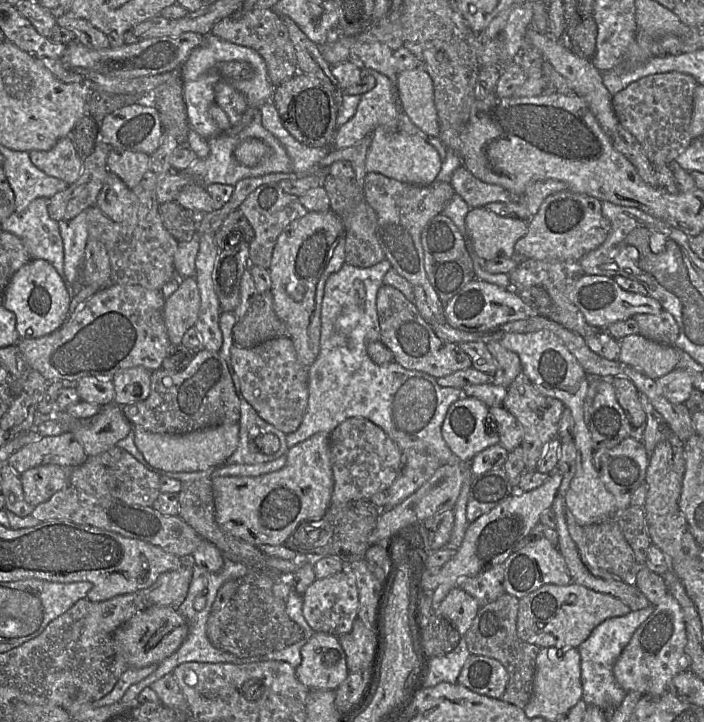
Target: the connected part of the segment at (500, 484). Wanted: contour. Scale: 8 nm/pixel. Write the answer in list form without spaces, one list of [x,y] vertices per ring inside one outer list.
[[[503,467],[494,468],[477,476],[472,475],[466,507],[468,522],[475,521],[505,501],[513,495],[513,489]]]

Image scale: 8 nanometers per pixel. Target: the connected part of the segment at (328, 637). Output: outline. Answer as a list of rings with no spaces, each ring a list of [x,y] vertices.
[[[315,632],[301,649],[302,662],[296,668],[298,680],[309,689],[336,690],[348,676],[346,654],[335,635]]]

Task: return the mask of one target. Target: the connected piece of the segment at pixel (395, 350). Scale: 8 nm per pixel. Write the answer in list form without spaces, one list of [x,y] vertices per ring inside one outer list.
[[[383,284],[377,293],[377,313],[380,341],[392,352],[402,367],[424,372],[436,379],[472,367],[471,358],[458,344],[440,339],[432,326],[420,315],[415,304],[401,291]]]

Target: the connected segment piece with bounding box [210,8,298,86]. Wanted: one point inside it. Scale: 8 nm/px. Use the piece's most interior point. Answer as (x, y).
(262, 30)

